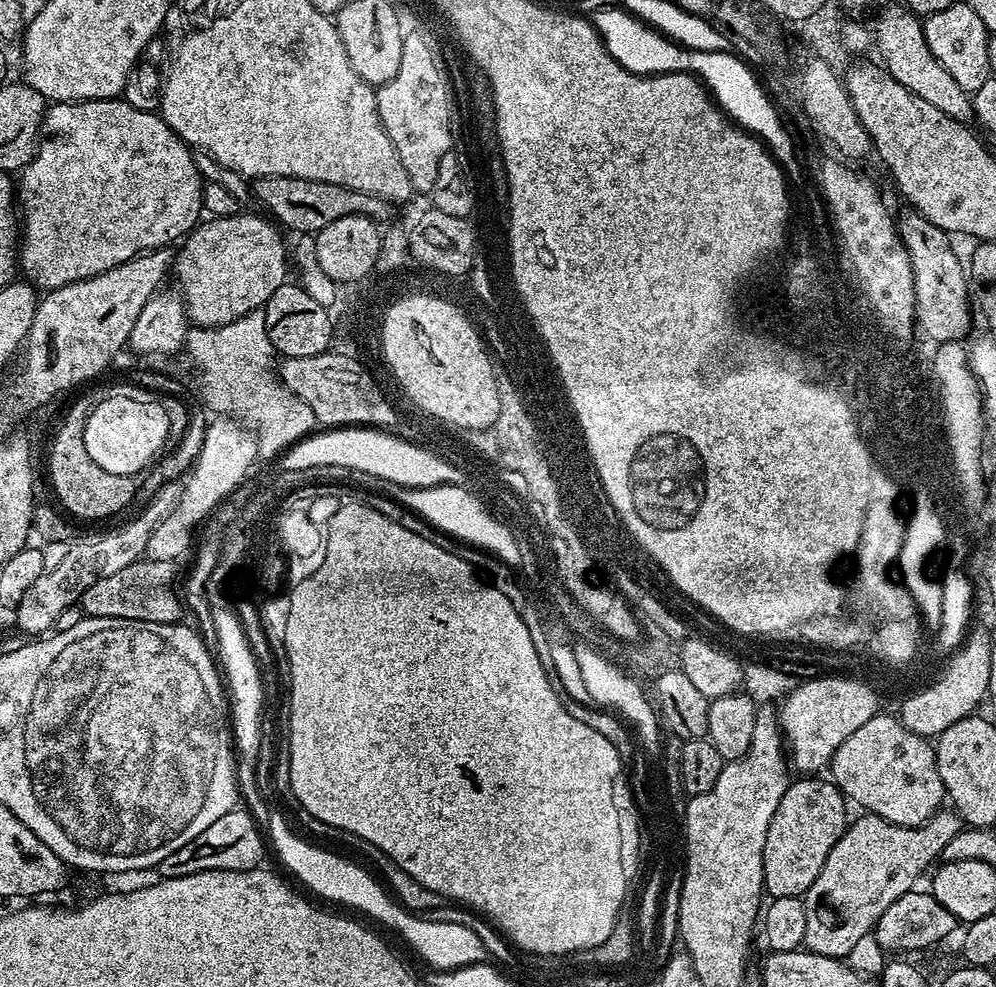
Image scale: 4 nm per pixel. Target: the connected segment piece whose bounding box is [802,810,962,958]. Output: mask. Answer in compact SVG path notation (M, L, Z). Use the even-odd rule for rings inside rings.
M952 810L934 813L917 828L891 824L871 814L855 817L834 842L818 878L802 897L806 914L803 947L823 956L851 957L856 943L869 936L893 902L917 887L916 879L943 857L944 847L960 831L962 821Z

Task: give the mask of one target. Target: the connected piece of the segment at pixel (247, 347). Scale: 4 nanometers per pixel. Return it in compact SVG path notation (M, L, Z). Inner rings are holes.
M263 311L251 312L217 328L189 327L183 351L200 371L200 384L213 413L243 418L254 429L256 440L264 443L265 451L279 457L317 427L314 410L280 381L274 360L272 364L274 349L270 334L266 334Z

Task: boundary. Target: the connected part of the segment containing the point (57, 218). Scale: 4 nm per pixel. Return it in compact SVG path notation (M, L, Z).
M122 98L78 100L70 104L53 103L44 113L42 139L39 141L36 155L18 176L18 204L22 209L22 239L18 244L19 267L22 269L23 275L37 289L51 290L66 286L70 282L97 276L106 270L114 270L114 266L122 266L122 262L130 262L143 252L153 252L156 248L175 245L177 241L187 236L197 224L201 223L204 186L205 181L196 165L193 149L189 148L179 136L173 134L168 129L168 124L164 121L163 116L156 112L138 110Z

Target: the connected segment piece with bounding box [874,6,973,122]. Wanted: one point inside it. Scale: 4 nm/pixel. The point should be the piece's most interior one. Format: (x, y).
(899, 36)

